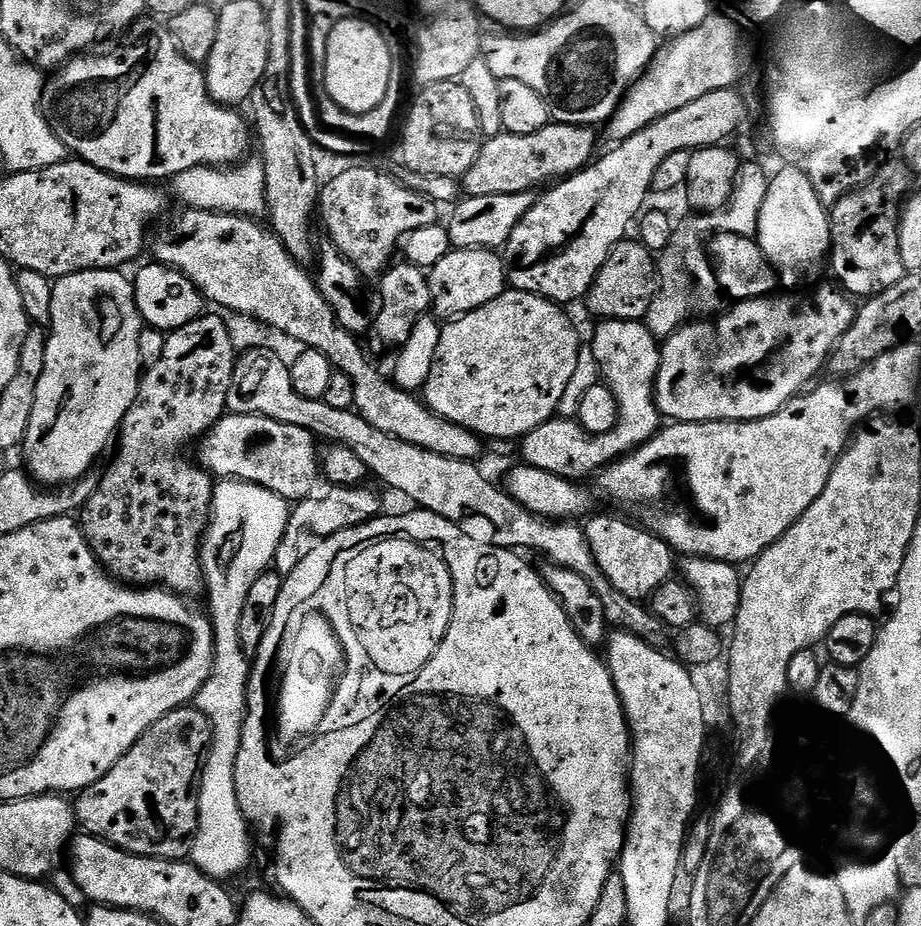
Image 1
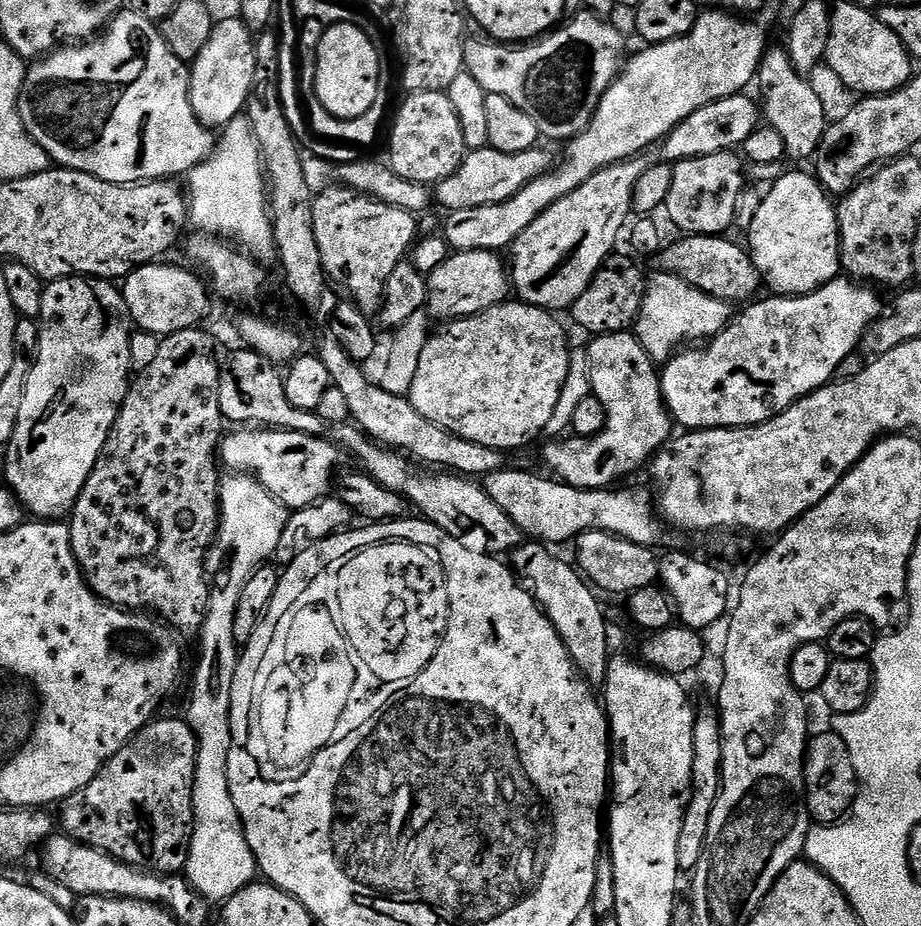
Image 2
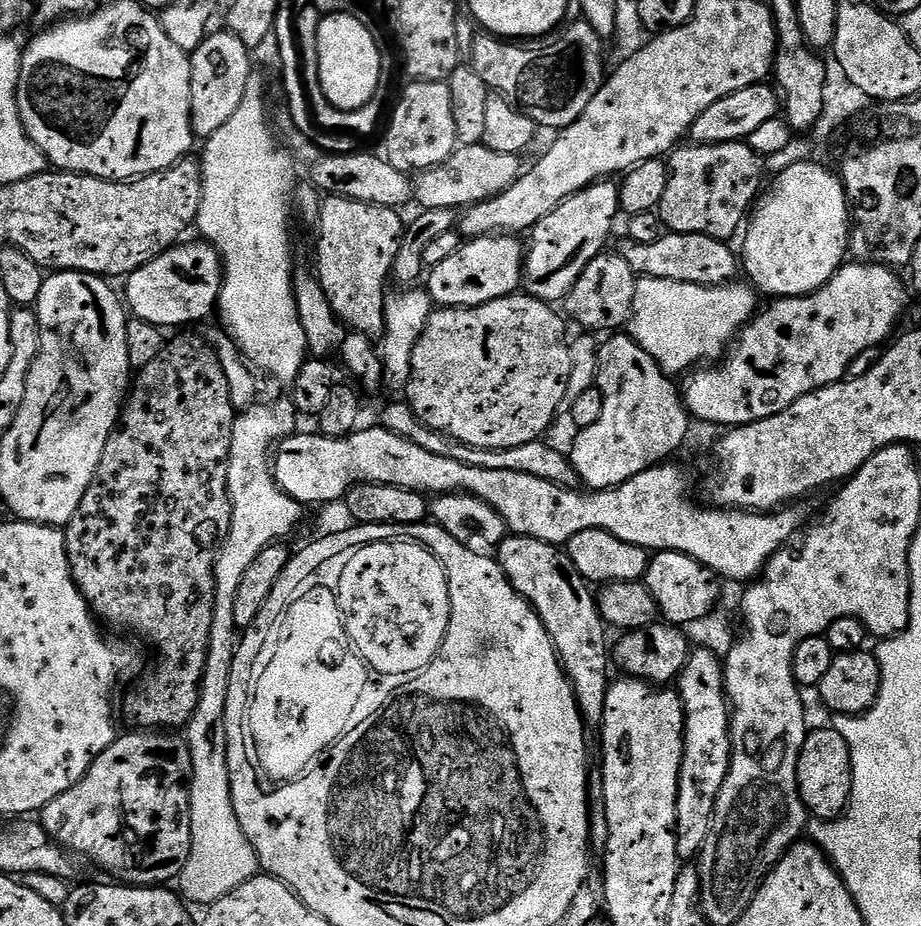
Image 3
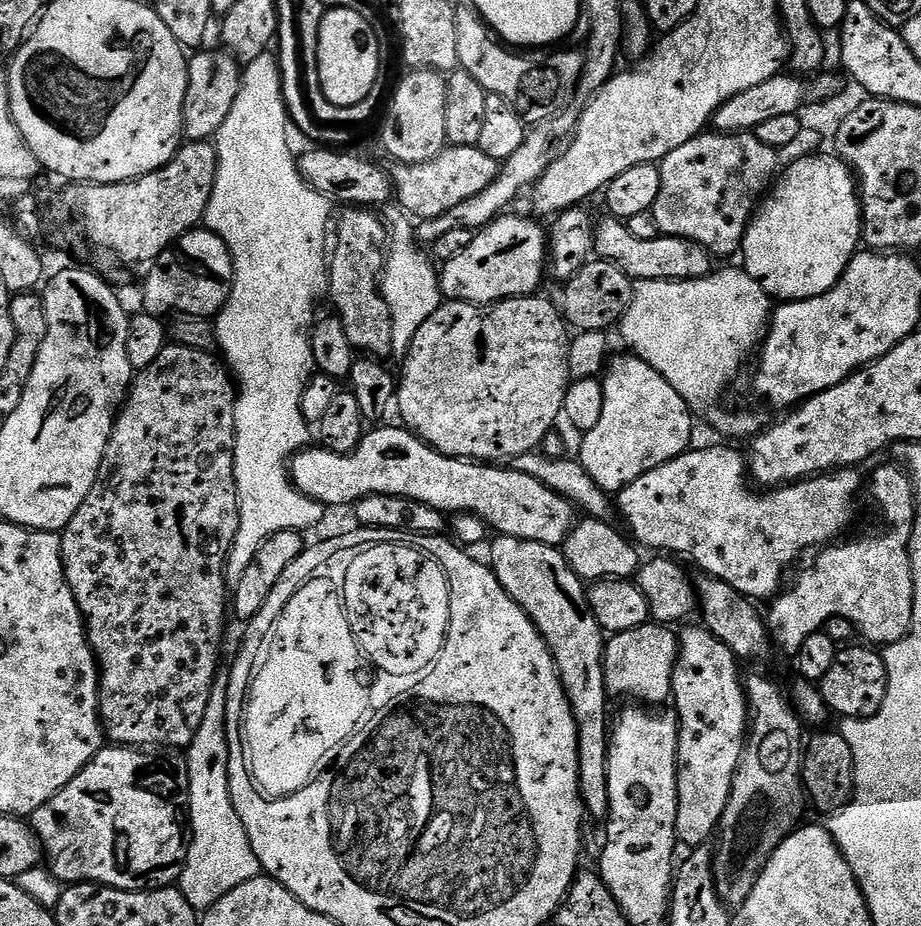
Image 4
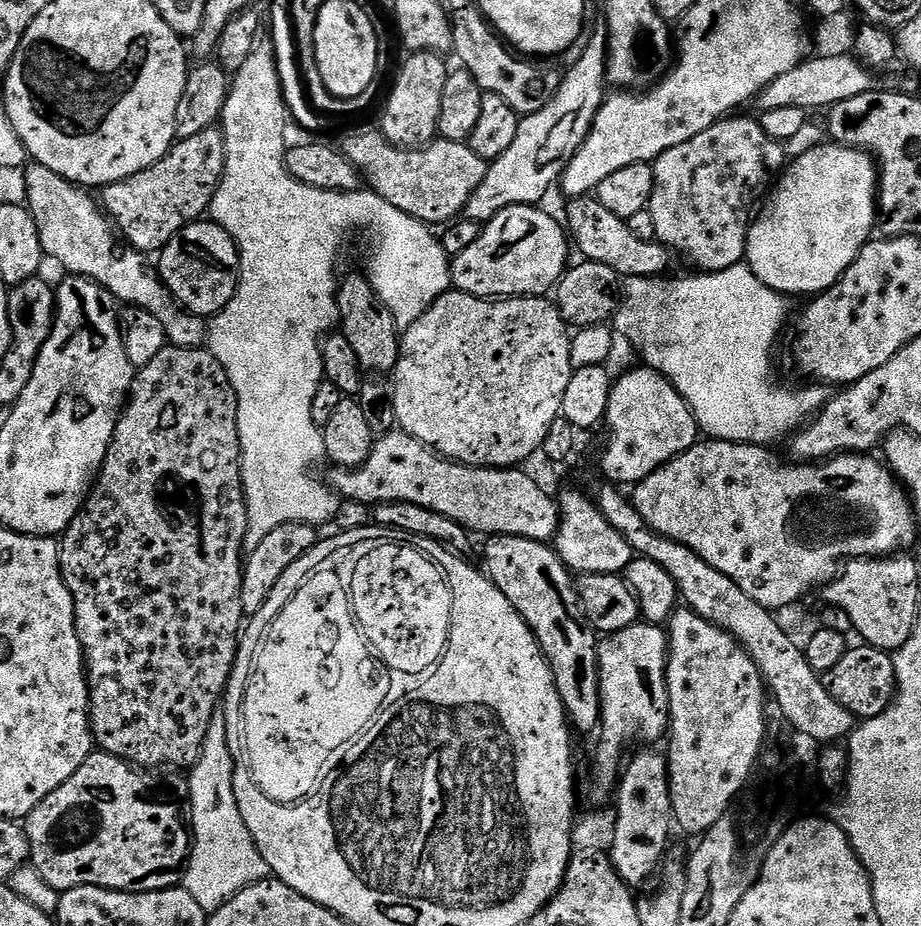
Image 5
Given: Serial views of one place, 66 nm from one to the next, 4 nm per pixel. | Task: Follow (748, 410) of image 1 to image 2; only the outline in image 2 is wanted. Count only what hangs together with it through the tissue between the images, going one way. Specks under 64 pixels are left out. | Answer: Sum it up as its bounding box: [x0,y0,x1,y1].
[660,278,882,430]

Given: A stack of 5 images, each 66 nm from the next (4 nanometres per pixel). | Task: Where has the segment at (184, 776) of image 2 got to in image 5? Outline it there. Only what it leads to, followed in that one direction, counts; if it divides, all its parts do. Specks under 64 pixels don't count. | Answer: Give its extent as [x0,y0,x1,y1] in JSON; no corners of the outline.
[22,750,192,892]

